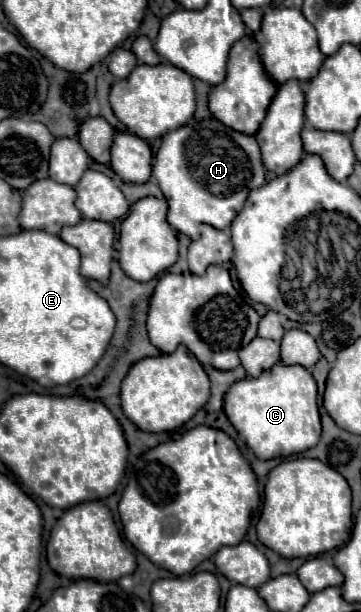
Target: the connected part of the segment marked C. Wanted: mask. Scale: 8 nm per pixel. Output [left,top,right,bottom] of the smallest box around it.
[224,363,320,459]

